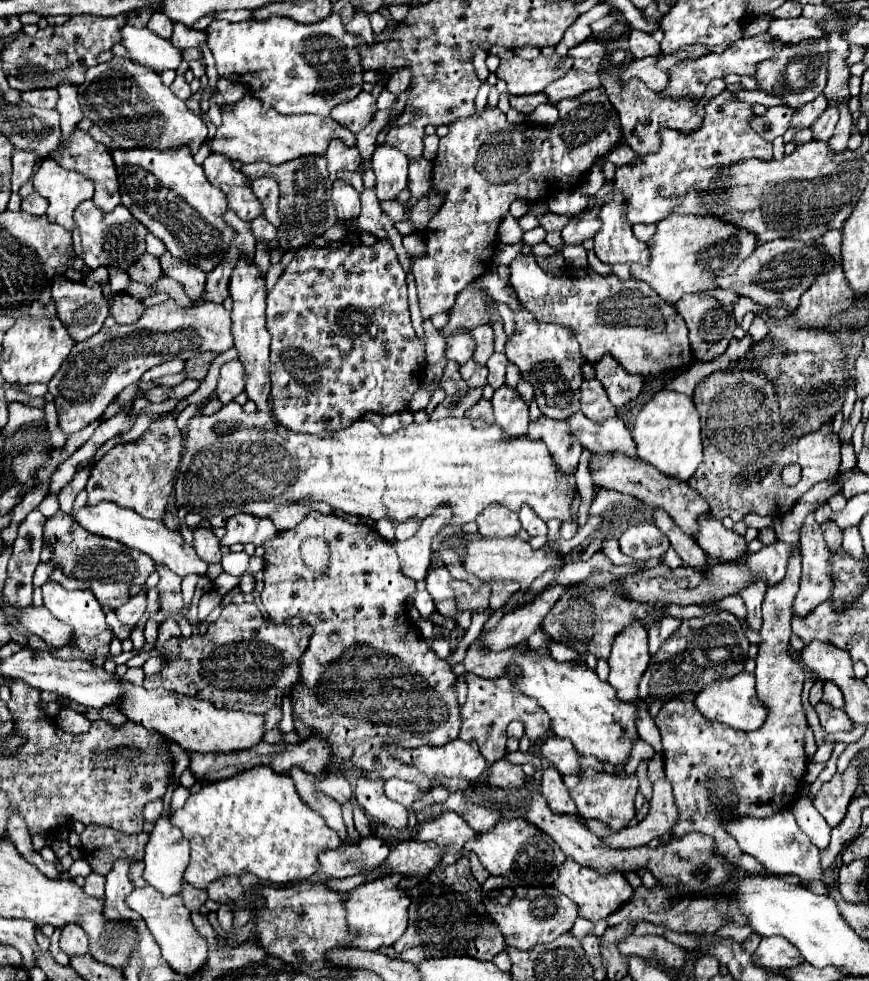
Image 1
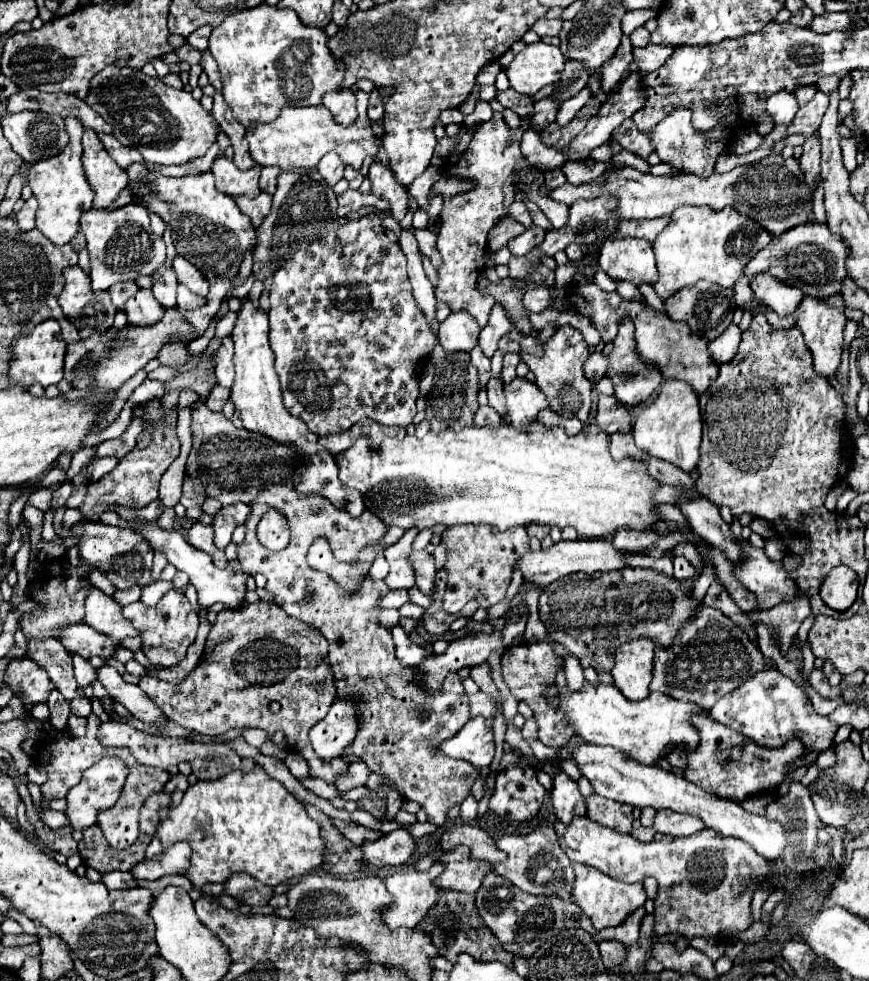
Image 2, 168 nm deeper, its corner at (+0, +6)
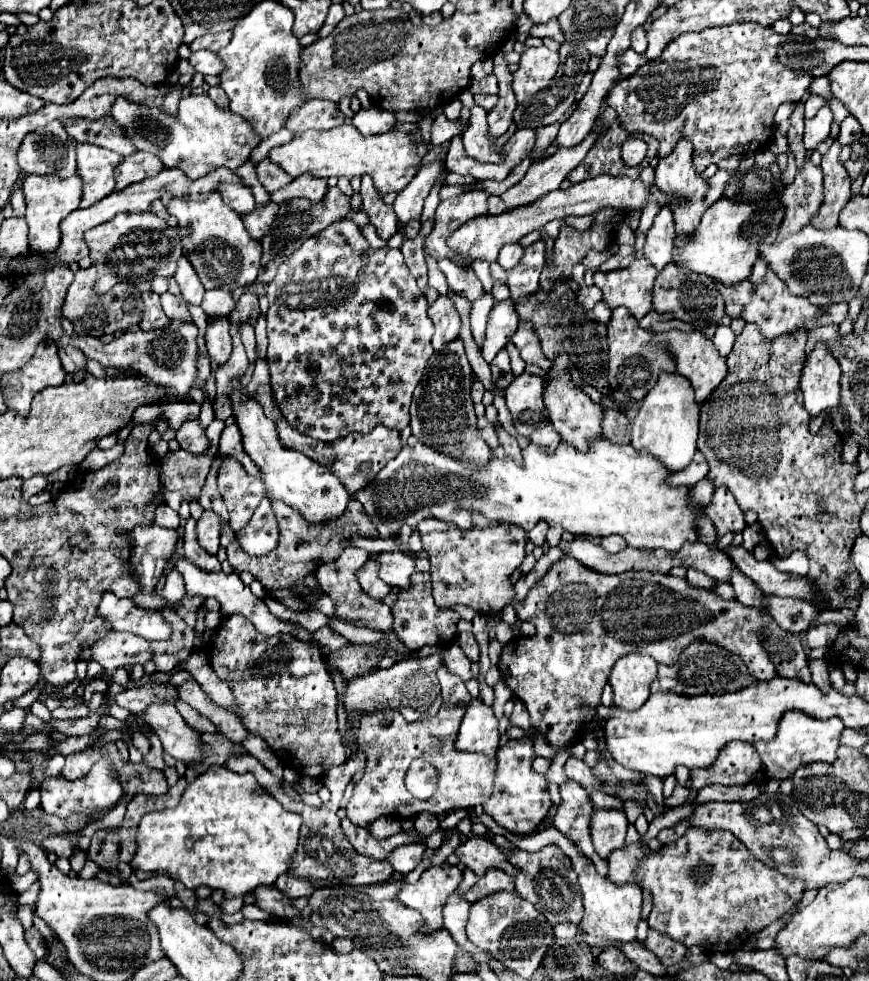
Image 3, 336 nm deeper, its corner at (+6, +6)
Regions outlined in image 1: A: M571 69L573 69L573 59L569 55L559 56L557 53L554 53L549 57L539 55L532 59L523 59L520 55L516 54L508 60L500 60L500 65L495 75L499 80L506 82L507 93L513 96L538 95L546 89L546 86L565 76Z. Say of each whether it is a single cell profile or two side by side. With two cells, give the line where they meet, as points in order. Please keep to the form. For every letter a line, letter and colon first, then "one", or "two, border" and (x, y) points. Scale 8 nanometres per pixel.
A: one

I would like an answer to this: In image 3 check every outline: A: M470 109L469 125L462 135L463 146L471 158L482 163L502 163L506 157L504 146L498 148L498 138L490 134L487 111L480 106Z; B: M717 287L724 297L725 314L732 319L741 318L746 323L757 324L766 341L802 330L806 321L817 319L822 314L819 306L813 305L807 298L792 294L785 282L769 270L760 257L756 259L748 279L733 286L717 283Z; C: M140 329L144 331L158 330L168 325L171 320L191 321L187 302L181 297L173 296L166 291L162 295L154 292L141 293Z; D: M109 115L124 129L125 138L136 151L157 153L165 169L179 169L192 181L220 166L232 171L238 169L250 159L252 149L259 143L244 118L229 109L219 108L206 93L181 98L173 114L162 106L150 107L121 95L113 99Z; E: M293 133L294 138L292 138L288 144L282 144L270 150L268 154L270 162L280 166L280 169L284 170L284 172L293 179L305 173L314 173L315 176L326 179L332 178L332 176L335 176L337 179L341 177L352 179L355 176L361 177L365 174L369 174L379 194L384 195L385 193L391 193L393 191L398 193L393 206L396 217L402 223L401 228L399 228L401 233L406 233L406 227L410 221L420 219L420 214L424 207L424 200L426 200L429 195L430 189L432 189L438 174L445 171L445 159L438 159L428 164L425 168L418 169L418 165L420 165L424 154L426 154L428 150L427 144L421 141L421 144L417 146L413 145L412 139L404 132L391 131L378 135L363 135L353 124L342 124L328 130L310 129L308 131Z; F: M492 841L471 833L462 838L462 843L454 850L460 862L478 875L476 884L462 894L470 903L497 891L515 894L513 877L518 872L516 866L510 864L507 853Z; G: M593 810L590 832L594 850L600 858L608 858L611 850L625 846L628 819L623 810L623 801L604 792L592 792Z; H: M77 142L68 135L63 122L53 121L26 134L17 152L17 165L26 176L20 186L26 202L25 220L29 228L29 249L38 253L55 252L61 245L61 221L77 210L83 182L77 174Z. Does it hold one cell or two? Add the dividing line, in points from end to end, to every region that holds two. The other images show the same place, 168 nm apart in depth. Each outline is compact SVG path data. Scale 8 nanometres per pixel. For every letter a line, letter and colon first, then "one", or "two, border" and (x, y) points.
A: one
B: two, border (768, 269), (765, 272), (764, 279), (759, 283), (753, 284), (746, 279)
C: two, border (160, 295), (161, 308), (169, 319)
D: one
E: two, border (419, 169), (406, 185), (397, 192)
F: two, border (478, 876), (490, 867), (499, 868), (513, 876)
G: two, border (593, 807), (608, 808), (622, 809)
H: two, border (76, 173), (68, 174), (65, 177), (54, 171), (51, 173), (28, 173), (26, 175)

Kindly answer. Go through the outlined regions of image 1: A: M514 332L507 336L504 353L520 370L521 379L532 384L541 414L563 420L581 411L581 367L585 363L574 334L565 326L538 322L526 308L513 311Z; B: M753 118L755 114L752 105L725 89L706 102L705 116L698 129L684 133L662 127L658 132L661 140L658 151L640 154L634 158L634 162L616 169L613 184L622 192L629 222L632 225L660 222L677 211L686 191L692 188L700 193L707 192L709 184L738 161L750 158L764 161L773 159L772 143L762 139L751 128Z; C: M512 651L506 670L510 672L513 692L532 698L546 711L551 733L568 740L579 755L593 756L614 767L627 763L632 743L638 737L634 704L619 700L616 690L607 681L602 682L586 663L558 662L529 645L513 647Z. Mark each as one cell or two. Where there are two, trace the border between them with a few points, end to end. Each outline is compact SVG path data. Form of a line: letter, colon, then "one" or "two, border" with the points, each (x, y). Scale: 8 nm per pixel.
A: one
B: one
C: one

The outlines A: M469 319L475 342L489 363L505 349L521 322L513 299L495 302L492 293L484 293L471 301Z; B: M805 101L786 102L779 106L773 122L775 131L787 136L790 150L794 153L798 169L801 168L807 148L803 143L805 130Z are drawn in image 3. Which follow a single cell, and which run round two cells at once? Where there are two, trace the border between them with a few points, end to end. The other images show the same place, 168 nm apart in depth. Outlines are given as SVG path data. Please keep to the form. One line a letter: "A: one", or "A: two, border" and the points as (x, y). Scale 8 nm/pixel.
A: two, border (495, 302), (487, 316), (480, 347)
B: two, border (795, 103), (794, 109), (789, 115), (786, 135)

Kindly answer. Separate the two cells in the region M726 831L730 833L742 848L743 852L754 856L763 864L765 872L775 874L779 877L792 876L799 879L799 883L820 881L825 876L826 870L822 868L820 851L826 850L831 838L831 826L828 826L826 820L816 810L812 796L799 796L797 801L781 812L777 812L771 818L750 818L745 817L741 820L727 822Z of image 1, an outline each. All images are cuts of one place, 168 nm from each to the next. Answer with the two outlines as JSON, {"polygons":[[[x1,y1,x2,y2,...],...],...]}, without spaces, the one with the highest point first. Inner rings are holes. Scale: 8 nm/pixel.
{"polygons":[[[812,796,797,797,797,801,791,805,791,811,800,830,820,851,826,850,831,838,831,826,828,826,826,820,816,810]],[[791,807,777,812,771,818,745,817,741,820,727,822,725,827,743,852,754,856,761,862,767,873,779,877,797,877,801,884,820,881,825,876,826,870,822,868,820,849,800,830,792,815]]]}

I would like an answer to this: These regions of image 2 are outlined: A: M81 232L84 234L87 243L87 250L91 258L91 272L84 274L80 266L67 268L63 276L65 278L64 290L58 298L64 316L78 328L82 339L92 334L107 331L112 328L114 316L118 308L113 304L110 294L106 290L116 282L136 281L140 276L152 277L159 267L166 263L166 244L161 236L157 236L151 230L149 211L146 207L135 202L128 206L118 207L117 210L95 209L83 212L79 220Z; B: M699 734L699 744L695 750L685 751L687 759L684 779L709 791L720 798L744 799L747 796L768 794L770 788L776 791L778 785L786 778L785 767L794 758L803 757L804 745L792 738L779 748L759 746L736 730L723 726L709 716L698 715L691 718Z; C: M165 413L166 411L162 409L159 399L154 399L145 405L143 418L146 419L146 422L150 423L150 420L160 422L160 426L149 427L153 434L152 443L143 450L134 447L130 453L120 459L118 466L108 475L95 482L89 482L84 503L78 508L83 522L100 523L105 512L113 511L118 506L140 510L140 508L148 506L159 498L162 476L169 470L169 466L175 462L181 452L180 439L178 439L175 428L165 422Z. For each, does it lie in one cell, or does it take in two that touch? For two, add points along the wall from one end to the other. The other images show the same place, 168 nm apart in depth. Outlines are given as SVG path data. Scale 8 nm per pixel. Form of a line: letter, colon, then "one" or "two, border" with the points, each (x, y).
A: two, border (89, 274), (91, 287), (94, 290), (105, 291)
B: one
C: one

